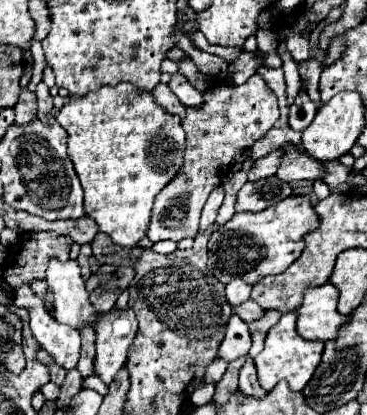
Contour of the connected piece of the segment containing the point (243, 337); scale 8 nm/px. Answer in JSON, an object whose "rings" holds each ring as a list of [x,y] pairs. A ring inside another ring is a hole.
{"rings":[[[231,315],[231,319],[227,323],[225,339],[219,345],[217,355],[229,363],[229,361],[235,361],[235,359],[247,355],[249,349],[251,349],[251,335],[249,335],[247,325],[243,323],[243,319],[239,319],[239,315]]]}

